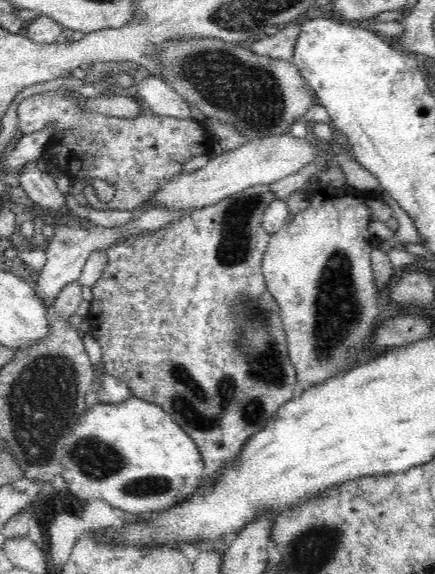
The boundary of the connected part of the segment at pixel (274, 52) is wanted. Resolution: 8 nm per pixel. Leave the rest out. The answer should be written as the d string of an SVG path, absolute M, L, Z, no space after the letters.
M303 17L281 26L280 31L273 36L261 36L248 43L254 56L267 56L274 60L292 61L295 43L300 33Z

